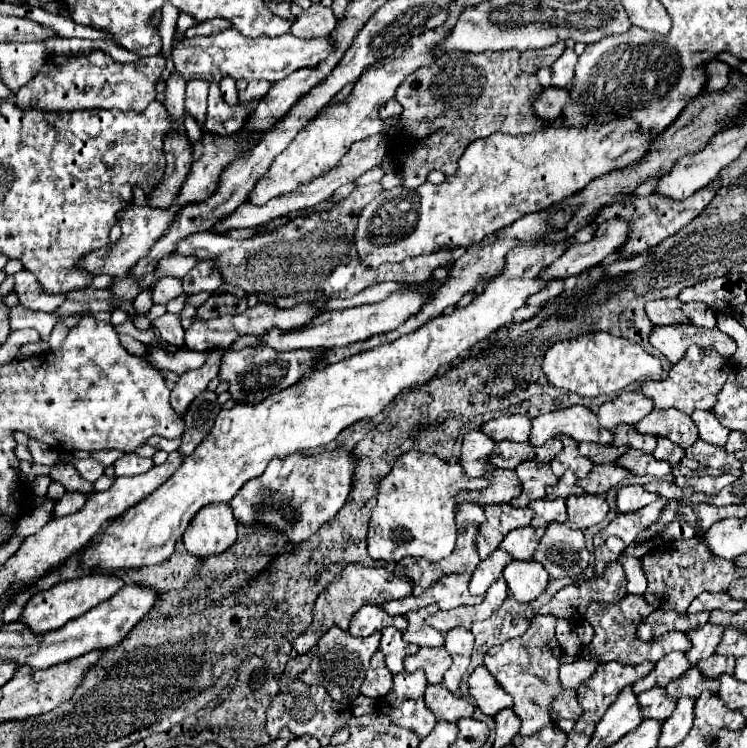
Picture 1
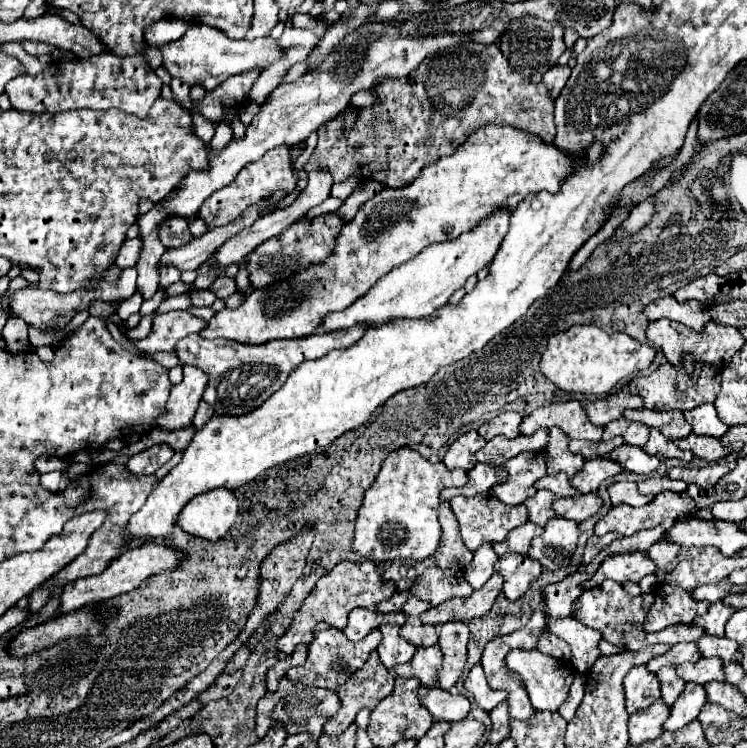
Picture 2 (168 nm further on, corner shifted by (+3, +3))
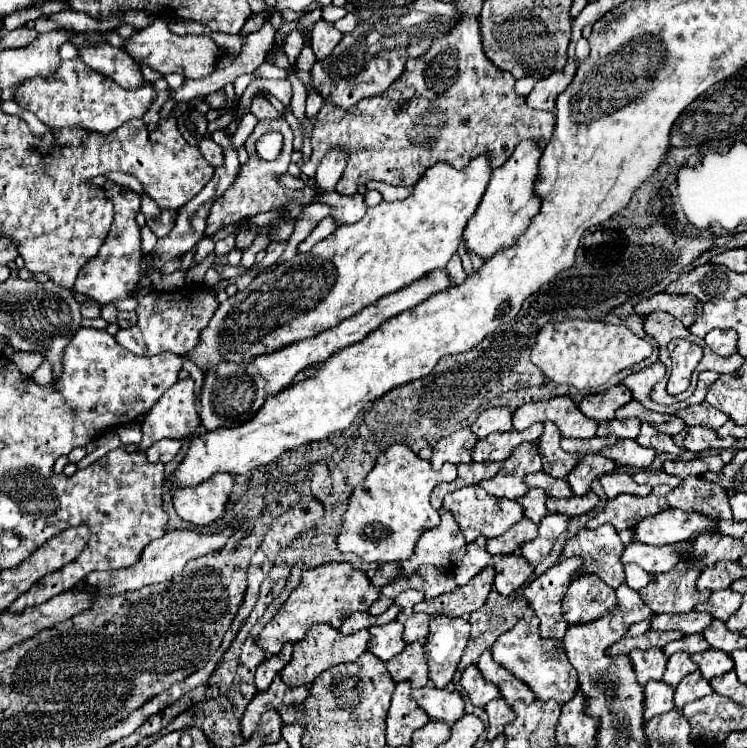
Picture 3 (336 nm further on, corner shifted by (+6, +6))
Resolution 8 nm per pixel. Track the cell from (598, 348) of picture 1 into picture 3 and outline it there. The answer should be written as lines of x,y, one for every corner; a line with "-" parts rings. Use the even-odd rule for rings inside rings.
568,319
560,323
546,323
538,331
536,345
532,347
532,363
554,383
572,385
576,389
598,389
612,375
644,361
650,353
652,345
624,325

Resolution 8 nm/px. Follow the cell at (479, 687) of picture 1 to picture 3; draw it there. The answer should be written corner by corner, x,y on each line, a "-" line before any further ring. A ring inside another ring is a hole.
468,665
462,673
462,679
460,679
462,687
466,689
470,701
476,705
476,707
486,707
488,701
492,699
498,699
500,697
500,689
492,683
488,683
482,673
478,671
476,665

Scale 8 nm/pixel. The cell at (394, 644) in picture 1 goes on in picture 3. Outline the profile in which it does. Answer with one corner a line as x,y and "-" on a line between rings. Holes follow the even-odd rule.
392,621
382,627
370,627
368,631
370,631
368,651
378,659
382,659
384,663
402,653
402,649
406,647
406,643
402,641
404,627
400,621

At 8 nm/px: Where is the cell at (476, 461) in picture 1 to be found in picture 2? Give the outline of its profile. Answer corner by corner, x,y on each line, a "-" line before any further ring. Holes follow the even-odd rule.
465,432
461,434
447,450
443,464
451,470
451,468
463,468
463,470
471,470
477,462
475,452
485,444
485,440
475,432

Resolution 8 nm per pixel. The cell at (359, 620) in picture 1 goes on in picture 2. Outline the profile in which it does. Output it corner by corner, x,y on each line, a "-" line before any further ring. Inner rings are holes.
357,608
349,614
349,622
345,626
345,636
351,642
359,642
365,638
371,630
379,628
381,624
397,624
403,626
407,616
403,612
391,612
391,614
381,614
377,610
367,610
367,608

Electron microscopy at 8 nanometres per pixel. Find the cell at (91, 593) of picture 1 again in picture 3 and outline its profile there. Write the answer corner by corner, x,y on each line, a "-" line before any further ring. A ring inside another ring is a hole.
230,523
224,529
220,529
218,533
198,533
198,531
190,531
190,529
172,529
166,531
164,537
154,539
144,551
138,563
118,569
118,571
94,571
88,575
88,585
96,587
98,593
102,595
118,595
124,591
132,591
132,589
142,589
144,585
152,585
152,583
162,583
178,573
182,573
184,565
190,559
202,557
206,553
218,551
222,549
222,545
228,541
228,537
238,529
238,523

